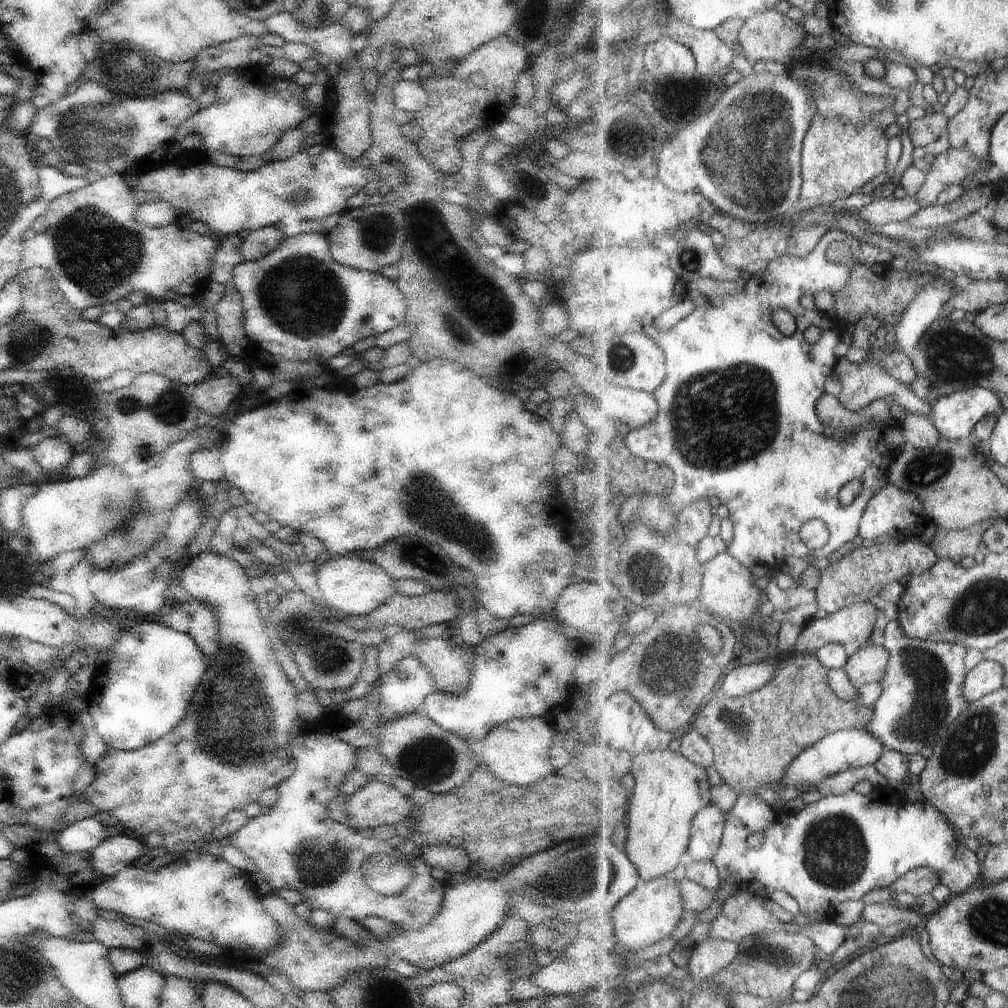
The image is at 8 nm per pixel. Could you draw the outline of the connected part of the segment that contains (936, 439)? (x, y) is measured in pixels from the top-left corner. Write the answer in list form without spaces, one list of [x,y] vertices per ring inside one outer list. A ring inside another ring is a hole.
[[[908,413],[902,423],[909,438],[908,449],[934,449],[944,437],[932,417]]]

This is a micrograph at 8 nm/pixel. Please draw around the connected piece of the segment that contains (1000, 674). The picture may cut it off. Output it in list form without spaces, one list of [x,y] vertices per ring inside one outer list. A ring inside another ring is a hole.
[[[984,659],[966,677],[964,692],[970,701],[979,701],[983,696],[1005,686],[1007,670],[1001,662]]]

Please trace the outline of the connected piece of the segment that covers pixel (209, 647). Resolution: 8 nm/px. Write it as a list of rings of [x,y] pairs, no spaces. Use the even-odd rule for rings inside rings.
[[[192,600],[186,607],[191,616],[189,635],[200,646],[200,650],[206,658],[216,656],[216,650],[220,648],[220,644],[218,644],[220,642],[220,624],[218,624],[214,608],[198,602],[198,600]]]

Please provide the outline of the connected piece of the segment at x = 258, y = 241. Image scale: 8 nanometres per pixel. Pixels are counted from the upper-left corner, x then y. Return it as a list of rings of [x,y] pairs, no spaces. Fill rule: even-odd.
[[[265,226],[243,234],[241,251],[245,261],[258,261],[273,253],[286,238],[277,226]]]

